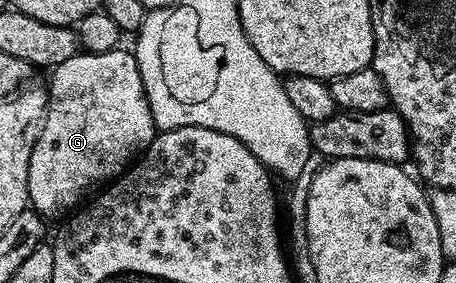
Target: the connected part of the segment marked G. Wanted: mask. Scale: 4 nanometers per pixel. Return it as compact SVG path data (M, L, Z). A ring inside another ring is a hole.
M124 49L97 54L78 52L66 60L66 64L58 64L51 71L52 83L46 86L48 111L42 132L34 144L28 169L28 200L31 209L45 219L51 220L59 214L67 215L75 211L85 201L84 193L91 186L99 187L123 174L133 159L147 150L158 133L150 104L146 100L135 53L131 49Z

